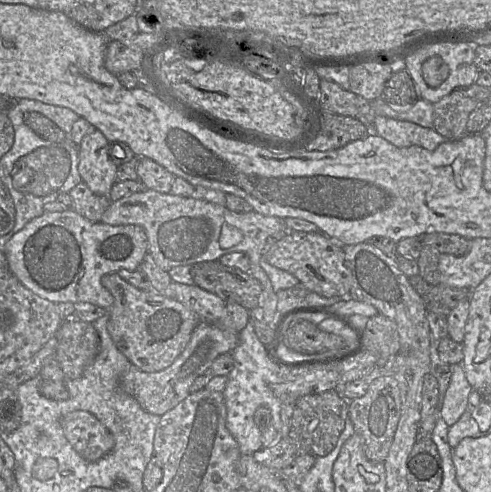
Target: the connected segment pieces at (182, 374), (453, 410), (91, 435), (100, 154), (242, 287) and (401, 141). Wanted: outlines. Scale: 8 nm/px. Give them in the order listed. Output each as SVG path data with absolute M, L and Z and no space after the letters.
M200 320L186 348L170 366L157 372L144 372L132 364L121 378L120 389L133 396L143 410L162 416L190 394L193 381L209 369L219 355L231 353L237 347L238 334Z
M462 364L451 365L450 371L451 379L440 411L441 417L449 427L455 424L468 409L469 396L473 391Z
M87 411L69 412L61 418L60 424L73 449L89 462L100 459L114 447L112 434Z
M95 129L78 145L78 172L82 182L98 196L109 197L116 183L117 167L109 156L110 142Z
M206 261L192 264L191 276L194 279L194 285L216 294L226 303L236 302L250 312L258 312L262 288L260 283L249 272L243 272L235 267L227 267L219 261Z
M376 116L373 125L377 135L397 147L417 145L432 151L441 143L448 141L434 128L426 128L410 121Z

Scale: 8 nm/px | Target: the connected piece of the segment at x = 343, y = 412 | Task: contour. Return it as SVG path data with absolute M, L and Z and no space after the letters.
M337 390L304 395L297 399L288 435L297 450L297 455L310 454L315 457L325 457L331 453L345 428L347 418L348 401Z

